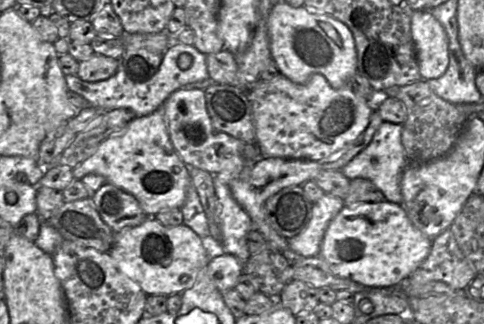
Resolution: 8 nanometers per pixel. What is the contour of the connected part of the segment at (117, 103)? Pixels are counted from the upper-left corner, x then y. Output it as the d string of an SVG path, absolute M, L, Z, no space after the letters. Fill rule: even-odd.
M172 37L172 45L164 52L159 69L145 82L133 81L121 67L119 67L114 75L106 80L87 82L76 75L66 75L65 81L70 91L81 95L92 107L102 110L128 109L136 117L141 117L150 115L162 107L174 91L192 83L202 82L208 78L206 55L199 52L194 45L180 43L176 41L175 37ZM184 53L191 55L192 64L188 69L181 70L178 67L177 60Z

